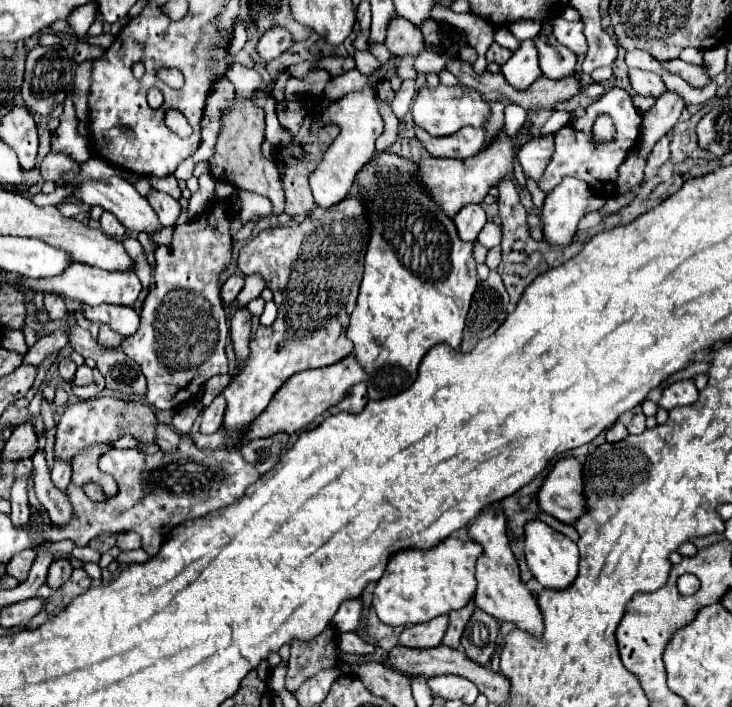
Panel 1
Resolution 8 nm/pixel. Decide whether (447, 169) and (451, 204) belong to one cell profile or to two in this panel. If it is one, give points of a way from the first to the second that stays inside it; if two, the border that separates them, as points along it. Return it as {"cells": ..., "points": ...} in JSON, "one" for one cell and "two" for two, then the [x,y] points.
{"cells":"one","points":[[448,198]]}

